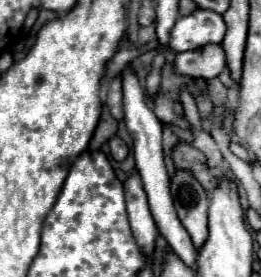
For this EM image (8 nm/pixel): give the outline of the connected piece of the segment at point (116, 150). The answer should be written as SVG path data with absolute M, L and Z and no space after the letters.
M113 136L113 138L109 140L109 148L111 148L111 156L113 156L117 162L123 162L123 160L127 158L127 154L129 154L129 146L127 146L121 138L117 138L117 136Z

